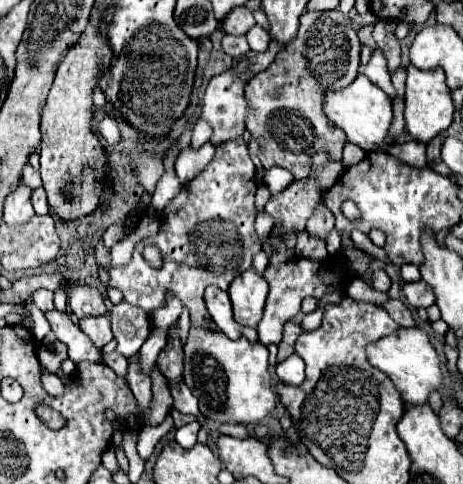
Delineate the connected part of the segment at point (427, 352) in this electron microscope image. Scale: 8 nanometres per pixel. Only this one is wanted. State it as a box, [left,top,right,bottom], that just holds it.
[366,327,444,405]

